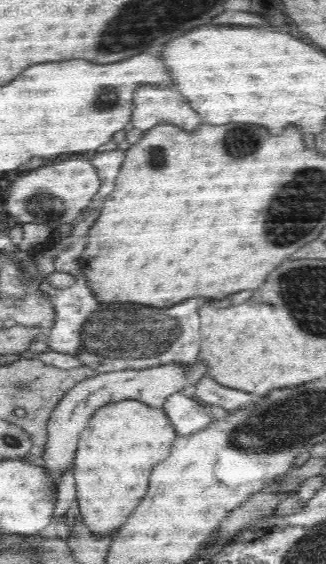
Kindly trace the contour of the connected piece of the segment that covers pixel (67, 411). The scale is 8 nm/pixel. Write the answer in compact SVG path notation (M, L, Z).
M197 360L193 365L167 364L138 370L97 373L93 377L80 381L53 408L53 413L48 419L46 427L47 447L43 453L42 467L52 475L53 479L59 479L71 467L71 463L75 459L77 441L79 441L81 431L87 427L98 409L105 405L125 400L136 400L151 408L159 409L165 405L167 397L181 393L181 390L191 393L203 376L209 376L207 364Z

